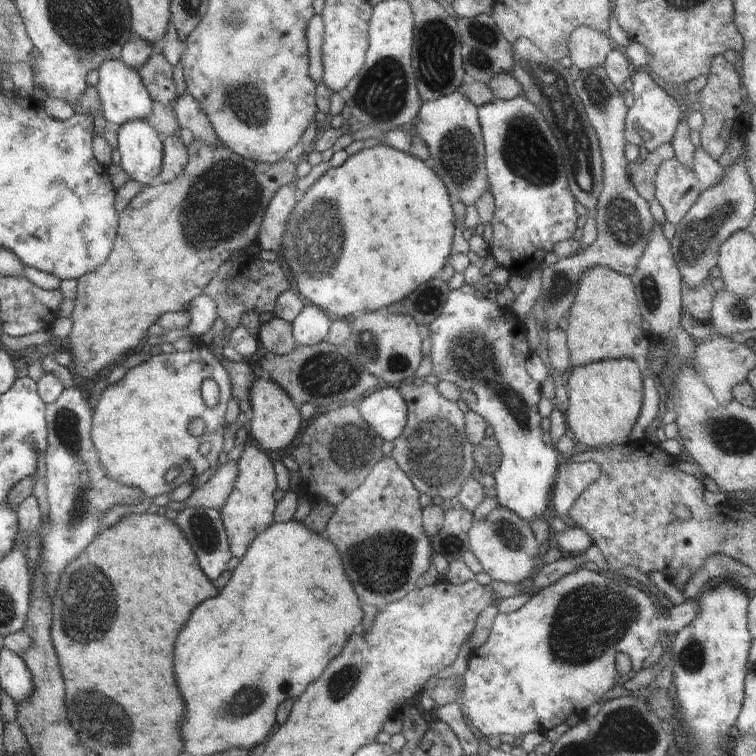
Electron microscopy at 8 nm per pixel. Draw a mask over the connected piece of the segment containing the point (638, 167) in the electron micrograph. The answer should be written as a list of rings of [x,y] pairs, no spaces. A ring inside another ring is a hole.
[[[672,143],[661,144],[656,151],[648,153],[648,157],[642,163],[630,161],[627,171],[630,182],[634,185],[636,192],[645,200],[650,201],[655,197],[655,174],[661,162],[675,156]]]

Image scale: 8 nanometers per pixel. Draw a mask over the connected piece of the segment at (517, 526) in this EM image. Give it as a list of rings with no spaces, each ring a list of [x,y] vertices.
[[[496,507],[486,518],[474,520],[469,530],[469,545],[469,549],[481,562],[483,572],[492,581],[516,585],[516,582],[522,582],[536,573],[534,558],[538,556],[538,542],[526,519],[506,507]]]

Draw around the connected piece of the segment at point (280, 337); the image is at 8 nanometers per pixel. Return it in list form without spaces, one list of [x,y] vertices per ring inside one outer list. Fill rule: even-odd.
[[[276,316],[260,326],[257,337],[268,353],[285,355],[297,345],[291,323]]]

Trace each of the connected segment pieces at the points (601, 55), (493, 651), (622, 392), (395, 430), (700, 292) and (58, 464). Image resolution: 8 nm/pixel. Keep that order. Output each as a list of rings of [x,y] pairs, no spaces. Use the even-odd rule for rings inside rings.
[[[586,25],[576,27],[573,30],[568,45],[571,60],[579,70],[603,66],[604,59],[612,50],[608,35]]]
[[[588,566],[576,569],[534,594],[518,610],[511,613],[499,612],[494,618],[487,642],[472,650],[468,669],[462,676],[464,690],[459,703],[466,724],[471,729],[478,730],[484,737],[508,734],[514,736],[518,742],[522,741],[526,734],[546,734],[546,730],[564,722],[568,716],[584,714],[584,710],[598,702],[616,682],[624,684],[633,678],[643,669],[654,642],[660,636],[668,632],[682,631],[697,618],[697,600],[664,608],[659,600],[656,600],[656,592],[650,592],[651,589],[647,586],[630,582],[628,578],[624,578],[624,584],[620,584],[620,578],[617,573],[604,574],[601,571],[589,570]],[[620,652],[630,658],[632,665],[631,671],[624,675],[624,678],[618,678],[616,672],[616,654]]]
[[[608,359],[570,369],[564,381],[568,396],[567,426],[578,444],[590,448],[630,444],[634,424],[646,412],[646,372],[638,359]]]
[[[380,385],[357,404],[361,416],[380,434],[382,440],[400,436],[407,421],[407,406],[394,386]]]
[[[711,279],[699,289],[690,288],[685,282],[681,285],[681,306],[701,323],[710,323],[711,306],[716,294]]]
[[[72,385],[70,388],[65,390],[65,393],[60,396],[60,398],[55,403],[48,404],[48,412],[47,416],[49,419],[49,439],[50,439],[50,448],[48,452],[46,452],[45,460],[47,462],[47,488],[48,488],[48,499],[50,504],[50,515],[48,517],[49,520],[52,520],[52,530],[48,535],[44,538],[43,544],[43,556],[42,556],[42,566],[45,568],[45,573],[49,578],[49,585],[51,586],[50,594],[52,594],[52,590],[56,590],[61,581],[61,576],[66,568],[69,567],[70,563],[73,563],[82,553],[86,552],[86,548],[94,542],[94,538],[100,534],[100,524],[101,518],[109,513],[110,509],[113,509],[116,505],[127,505],[132,506],[136,502],[140,502],[142,499],[142,495],[140,490],[135,489],[134,487],[126,486],[122,484],[120,481],[113,479],[110,476],[109,470],[102,464],[102,459],[98,449],[96,448],[94,439],[93,439],[93,414],[95,411],[92,411],[92,406],[90,406],[90,402],[86,398],[84,398],[84,394],[82,394],[82,389],[80,387]]]

